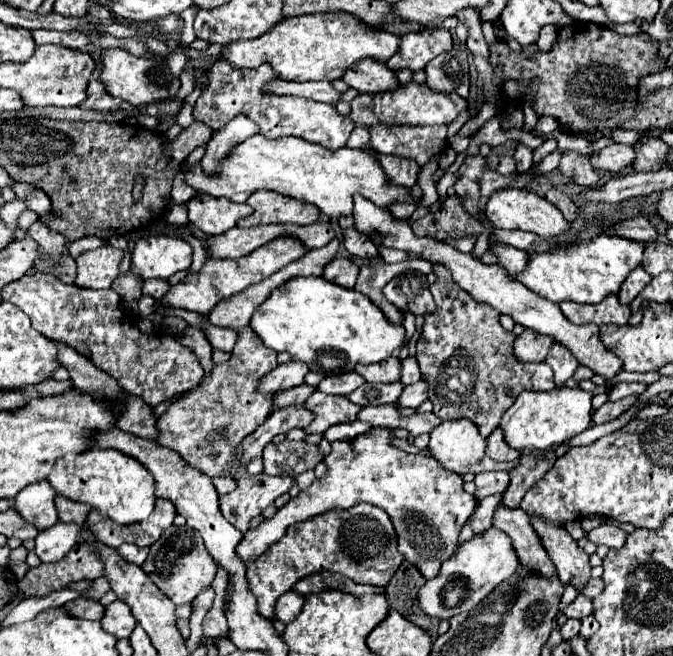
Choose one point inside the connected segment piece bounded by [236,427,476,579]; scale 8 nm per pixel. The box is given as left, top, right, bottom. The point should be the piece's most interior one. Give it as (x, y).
(428, 506)

